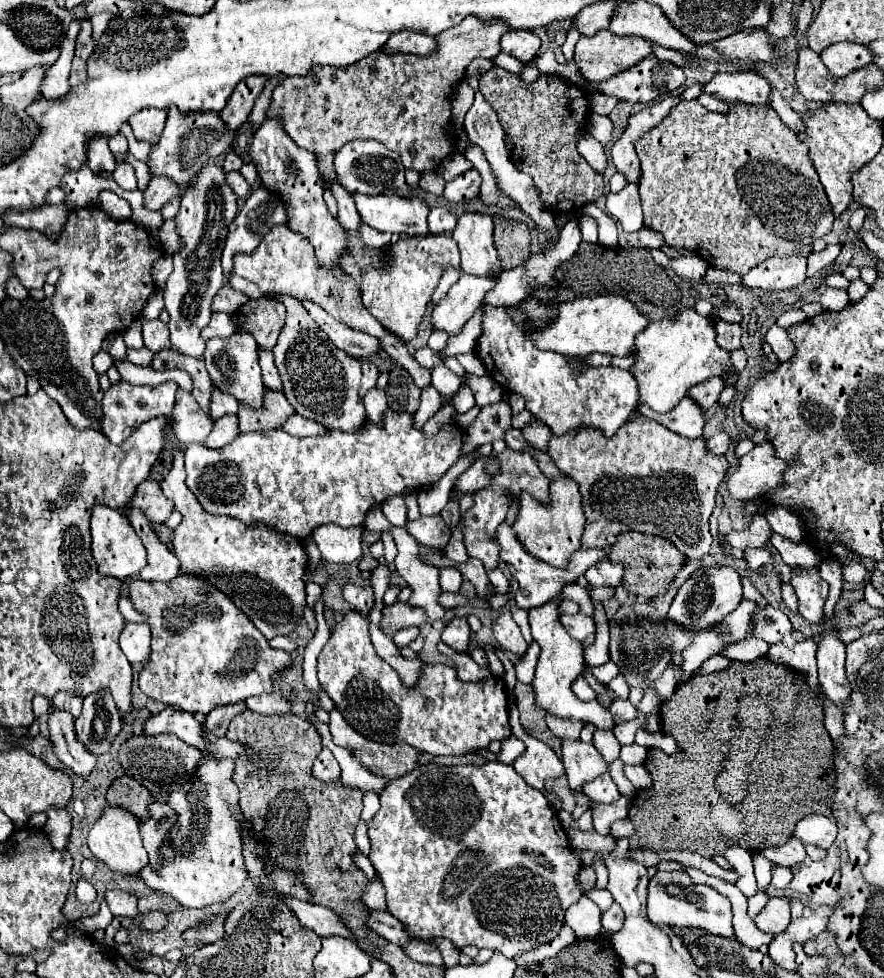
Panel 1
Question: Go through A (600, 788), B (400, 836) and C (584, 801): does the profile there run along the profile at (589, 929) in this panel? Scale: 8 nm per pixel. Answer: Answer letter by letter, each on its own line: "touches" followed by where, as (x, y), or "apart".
A: apart
B: touches (568, 907)
C: apart

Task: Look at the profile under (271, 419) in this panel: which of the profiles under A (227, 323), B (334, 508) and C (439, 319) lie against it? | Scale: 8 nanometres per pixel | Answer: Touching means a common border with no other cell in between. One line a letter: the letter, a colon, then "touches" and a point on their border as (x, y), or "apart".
A: apart
B: touches (260, 430)
C: apart

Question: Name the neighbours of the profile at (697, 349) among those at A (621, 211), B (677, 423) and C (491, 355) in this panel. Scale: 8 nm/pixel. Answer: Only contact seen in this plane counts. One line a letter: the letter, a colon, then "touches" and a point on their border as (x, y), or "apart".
A: apart
B: touches (663, 412)
C: touches (637, 387)

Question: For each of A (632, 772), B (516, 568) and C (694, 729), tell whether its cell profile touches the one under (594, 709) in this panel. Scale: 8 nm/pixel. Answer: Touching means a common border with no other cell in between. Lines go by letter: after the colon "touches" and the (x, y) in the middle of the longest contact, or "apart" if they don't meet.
A: apart
B: touches (544, 603)
C: apart

